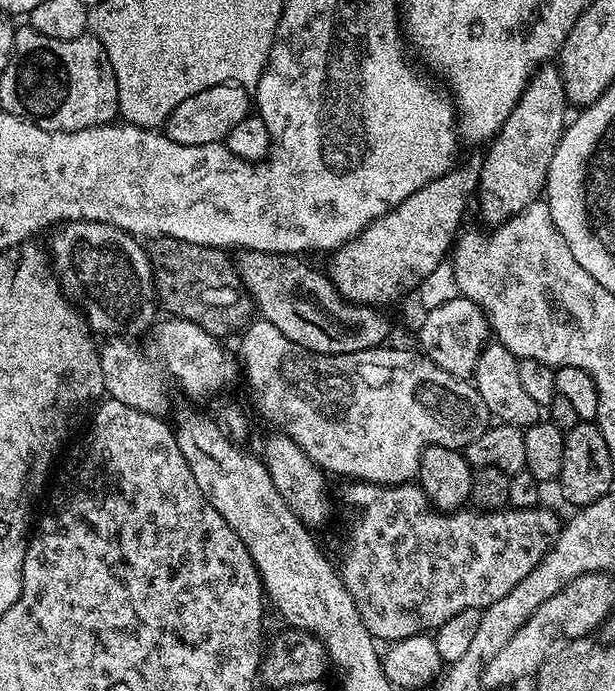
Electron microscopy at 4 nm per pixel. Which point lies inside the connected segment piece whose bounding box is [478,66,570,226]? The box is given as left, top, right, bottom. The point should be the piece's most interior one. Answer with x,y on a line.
515,169

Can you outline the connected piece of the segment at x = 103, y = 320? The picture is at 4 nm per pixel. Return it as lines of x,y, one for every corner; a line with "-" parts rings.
89,220
65,222
52,234
52,271
64,295
78,306
93,333
116,334
127,324
144,328
153,323
152,315
156,308
158,312
158,304
152,283
152,263
148,261
145,245
137,237
121,228

